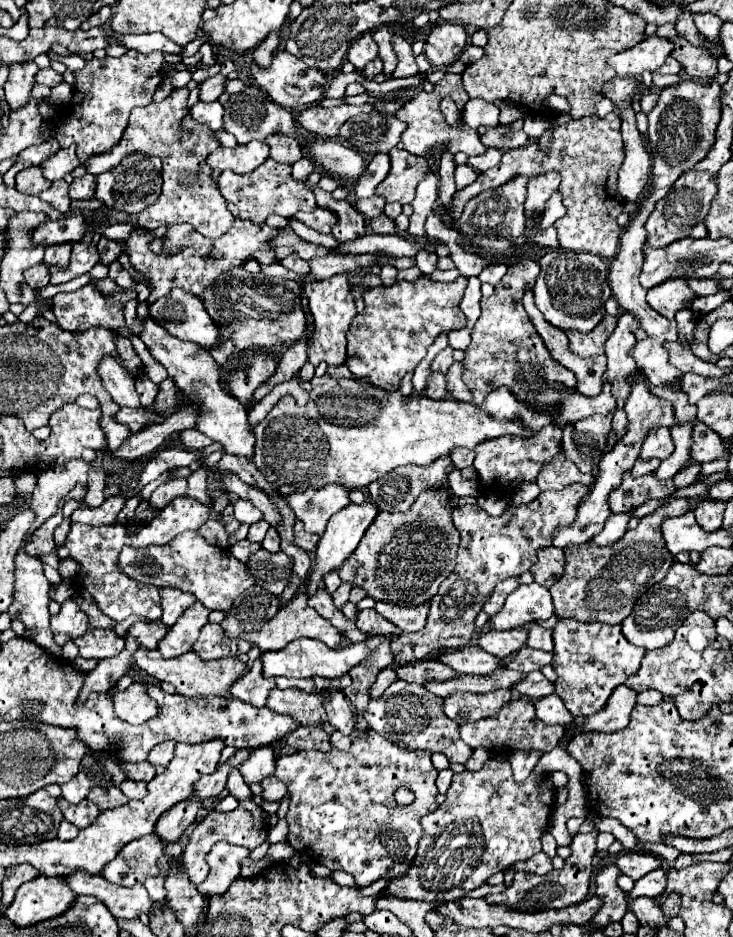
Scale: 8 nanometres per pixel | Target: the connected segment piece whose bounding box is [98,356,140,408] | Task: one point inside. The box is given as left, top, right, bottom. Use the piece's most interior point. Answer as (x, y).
(120, 385)

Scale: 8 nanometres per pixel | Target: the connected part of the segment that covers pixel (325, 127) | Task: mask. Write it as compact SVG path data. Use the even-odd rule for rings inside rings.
M342 104L342 106L334 106L334 108L322 108L322 106L316 106L316 108L308 108L308 110L302 110L297 121L304 130L308 132L314 132L316 136L322 136L322 138L334 138L338 134L338 128L350 118L350 116L356 116L360 112L372 112L374 106L372 104L362 104L362 106L350 106L350 104Z

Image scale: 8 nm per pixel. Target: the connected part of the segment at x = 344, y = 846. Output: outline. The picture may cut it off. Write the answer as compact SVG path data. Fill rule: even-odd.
M374 730L366 732L364 736L356 736L348 752L332 748L328 752L300 750L292 756L282 756L276 760L274 776L278 776L288 786L292 796L290 810L286 814L290 826L288 844L296 852L302 852L308 858L312 856L312 860L328 866L330 870L344 870L352 874L358 886L370 886L380 878L394 880L406 876L416 858L418 840L424 834L420 820L438 808L438 802L434 800L438 794L434 788L436 774L438 770L432 766L428 752L404 750ZM401 786L406 786L416 796L416 800L408 806L400 806L394 800L394 792Z

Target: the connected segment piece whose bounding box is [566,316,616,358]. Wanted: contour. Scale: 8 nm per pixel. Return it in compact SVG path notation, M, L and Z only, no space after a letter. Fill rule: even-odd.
M604 316L604 320L592 332L588 334L566 332L566 336L570 340L572 352L576 352L582 358L590 358L604 352L604 340L614 332L614 328L616 328L616 316Z

